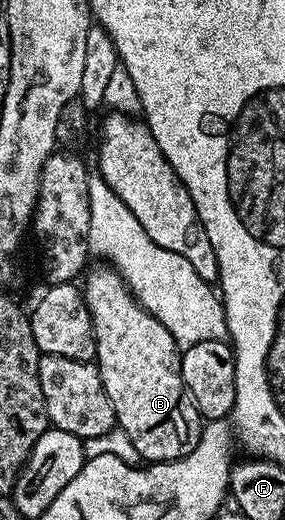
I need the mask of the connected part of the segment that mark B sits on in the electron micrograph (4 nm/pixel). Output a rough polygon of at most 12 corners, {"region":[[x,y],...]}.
{"region":[[104,263],[83,274],[102,387],[145,462],[198,447],[174,335]]}

